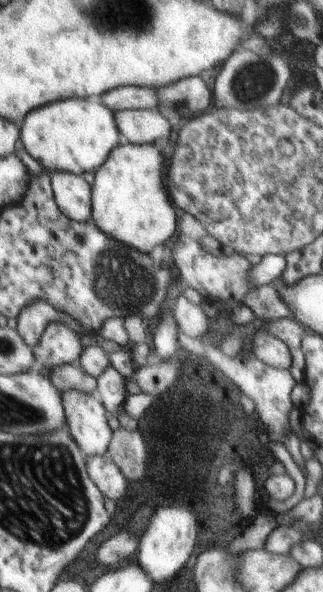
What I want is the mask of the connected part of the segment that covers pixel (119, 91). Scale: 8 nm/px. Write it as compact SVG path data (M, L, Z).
M122 86L104 92L101 95L103 104L114 112L127 109L157 108L157 89L151 87Z

